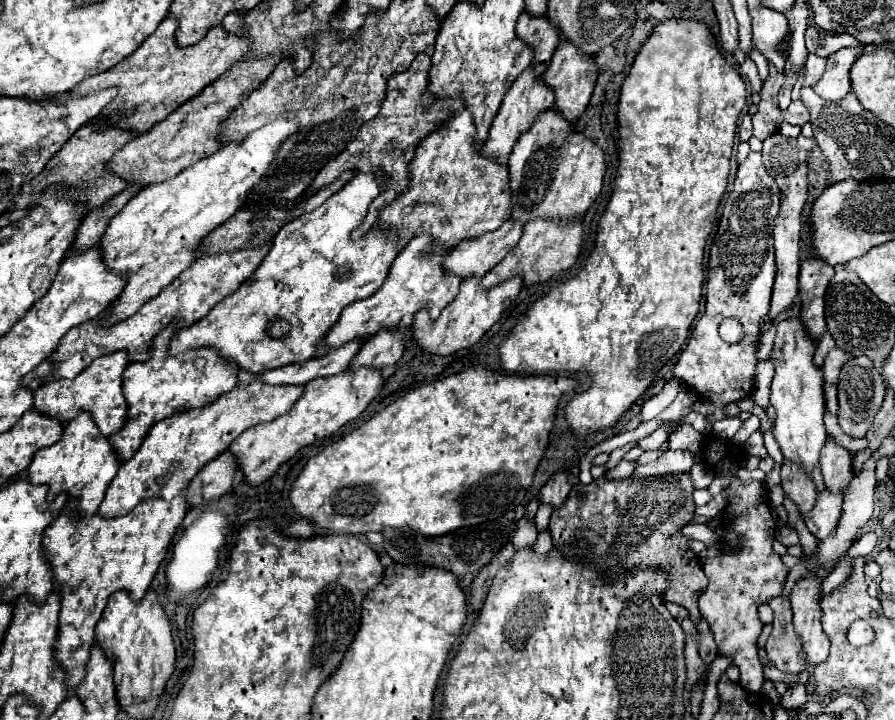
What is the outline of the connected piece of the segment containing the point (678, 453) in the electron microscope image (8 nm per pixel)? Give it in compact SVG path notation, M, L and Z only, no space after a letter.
M666 450L658 460L636 468L638 476L662 476L672 472L688 472L694 466L694 454L690 450Z

